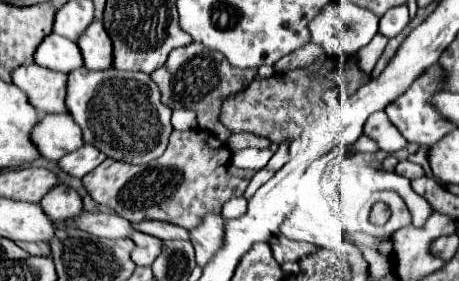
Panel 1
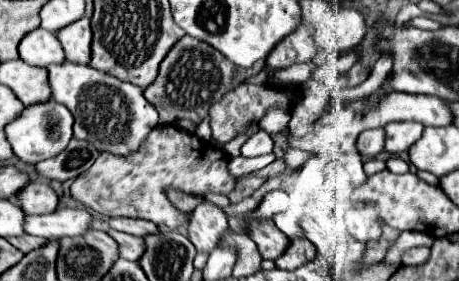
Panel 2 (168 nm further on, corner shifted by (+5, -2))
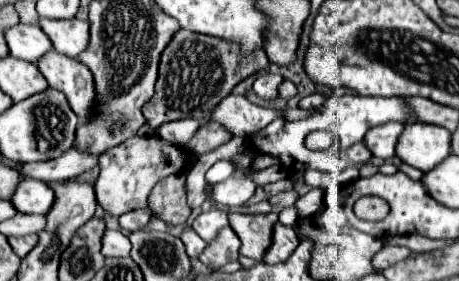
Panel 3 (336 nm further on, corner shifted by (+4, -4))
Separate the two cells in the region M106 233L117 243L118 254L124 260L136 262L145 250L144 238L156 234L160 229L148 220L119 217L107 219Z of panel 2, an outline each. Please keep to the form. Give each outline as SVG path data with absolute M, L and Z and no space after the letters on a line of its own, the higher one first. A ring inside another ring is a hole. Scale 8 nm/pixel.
M119 217L115 219L107 219L107 228L112 230L125 232L126 234L132 234L132 236L137 236L138 238L146 238L148 234L156 234L160 232L160 229L148 220L143 220L139 218L126 218Z
M107 228L106 233L117 243L118 254L124 260L136 262L145 250L144 239Z

